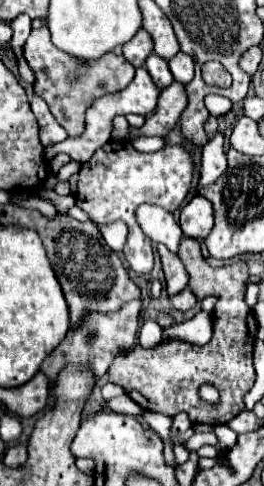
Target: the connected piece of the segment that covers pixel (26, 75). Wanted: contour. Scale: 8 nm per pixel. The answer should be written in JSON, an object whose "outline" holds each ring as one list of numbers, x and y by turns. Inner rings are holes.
{"outline":[[18,55,18,71,20,71,20,77,22,77,22,81,26,81,26,83,34,83,36,79,34,79,34,71,30,69,30,65,26,63,26,59,24,59,24,55]]}

